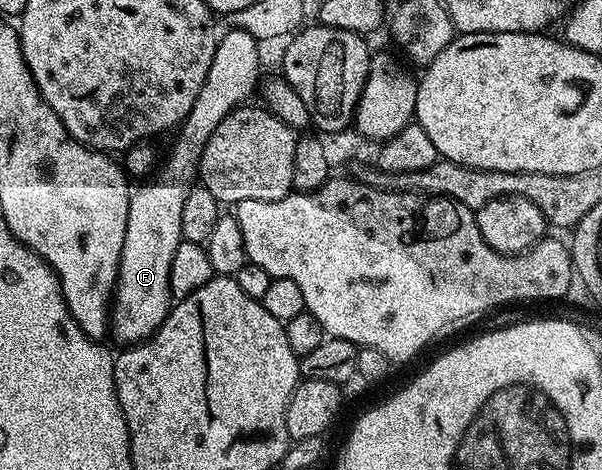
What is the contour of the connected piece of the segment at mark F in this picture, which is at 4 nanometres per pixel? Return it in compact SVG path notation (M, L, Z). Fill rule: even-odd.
M235 28L228 29L229 31L225 35L224 33L219 37L218 47L216 48L216 56L212 56L212 68L208 68L208 76L204 80L204 84L202 85L201 92L196 96L196 104L192 108L192 112L188 115L188 117L183 120L180 129L177 131L178 139L174 142L174 147L170 150L170 159L165 162L161 167L162 170L162 178L155 177L153 180L155 182L147 181L145 184L147 186L142 186L133 191L130 195L130 207L128 208L128 228L124 232L124 248L120 252L120 264L118 265L118 284L114 288L114 292L112 295L112 309L110 311L110 324L108 327L109 333L114 334L114 338L118 342L122 342L121 344L137 344L140 342L145 342L147 338L152 337L155 332L158 331L162 326L163 320L166 319L166 315L170 313L170 308L172 305L172 299L170 297L170 281L168 280L168 272L172 268L172 256L176 256L176 248L182 242L182 233L180 232L180 216L182 215L184 209L184 200L186 199L186 192L188 187L195 181L197 172L198 172L198 161L202 158L202 149L204 148L204 144L208 144L208 140L212 136L212 132L216 132L216 128L220 124L220 120L224 120L224 116L228 116L232 111L238 109L239 106L243 105L247 101L246 98L250 93L257 91L260 86L260 77L258 78L258 73L262 70L262 58L258 55L258 48L260 48L260 42L254 39L248 32L244 30L239 30Z

